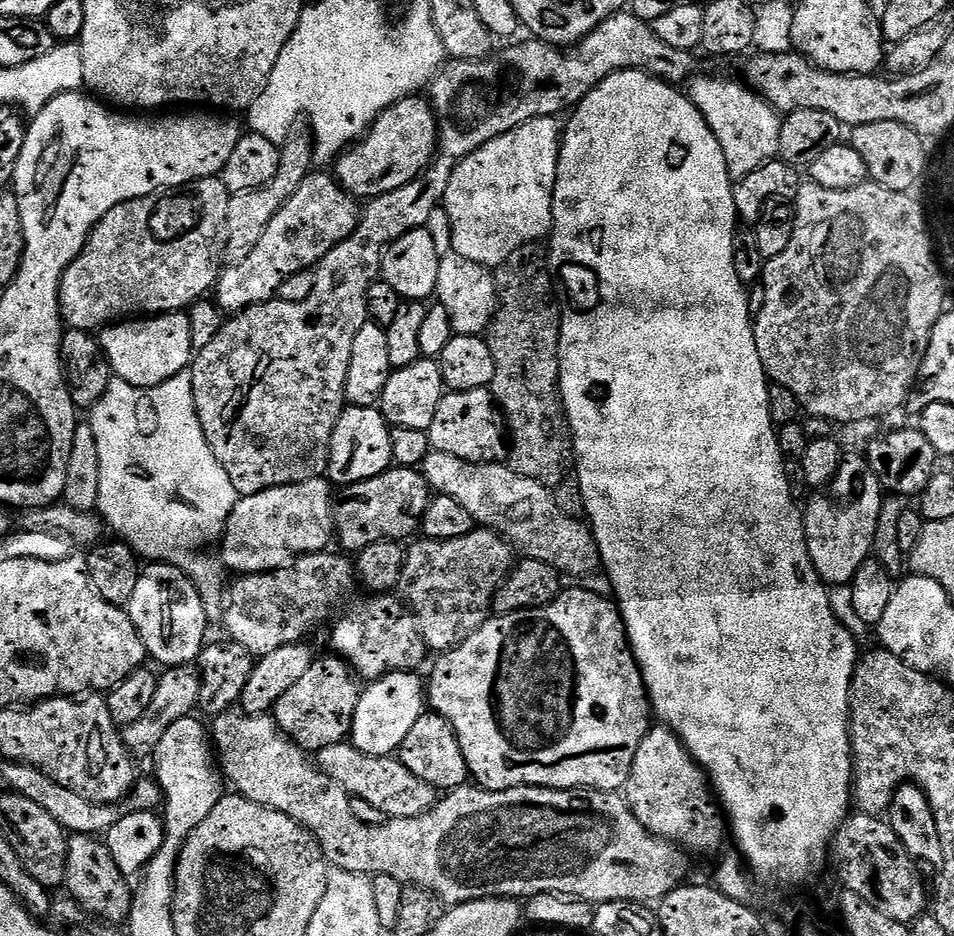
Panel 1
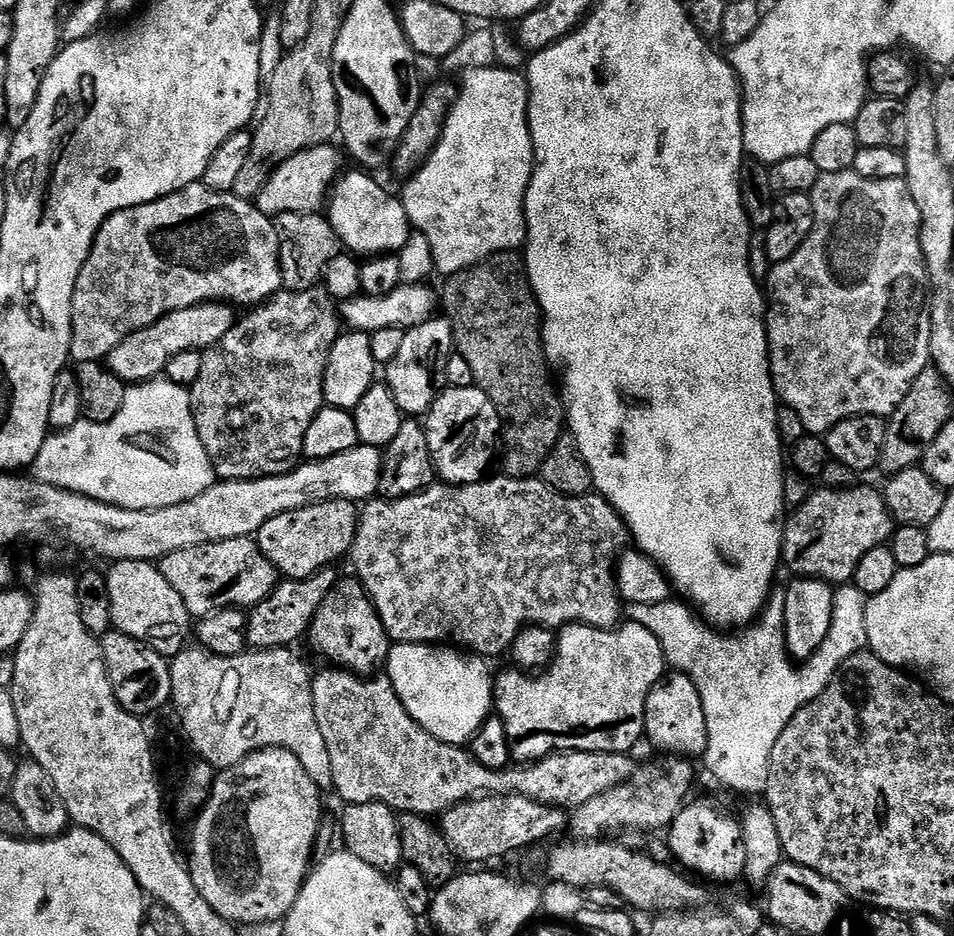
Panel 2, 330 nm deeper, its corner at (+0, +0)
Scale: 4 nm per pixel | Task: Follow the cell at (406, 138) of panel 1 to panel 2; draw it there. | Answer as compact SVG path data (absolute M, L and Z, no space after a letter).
M329 142L314 146L310 150L302 150L294 154L294 158L286 158L286 162L274 169L256 195L254 203L257 210L273 218L282 214L320 212L325 207L333 184L341 175L340 156L342 157L341 149L335 143Z

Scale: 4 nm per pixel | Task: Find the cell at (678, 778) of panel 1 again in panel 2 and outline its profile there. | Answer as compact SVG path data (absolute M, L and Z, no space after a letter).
M669 671L650 690L646 698L646 710L644 711L644 736L656 748L661 748L661 753L685 758L703 757L708 749L708 735L706 734L706 714L702 710L702 698L698 698L698 690L694 682L686 674L677 671Z

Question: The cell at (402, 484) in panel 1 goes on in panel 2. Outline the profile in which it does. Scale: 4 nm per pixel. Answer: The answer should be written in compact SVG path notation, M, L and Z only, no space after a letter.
M323 500L270 518L254 533L254 539L281 577L305 580L351 553L359 525L360 514L353 501Z

